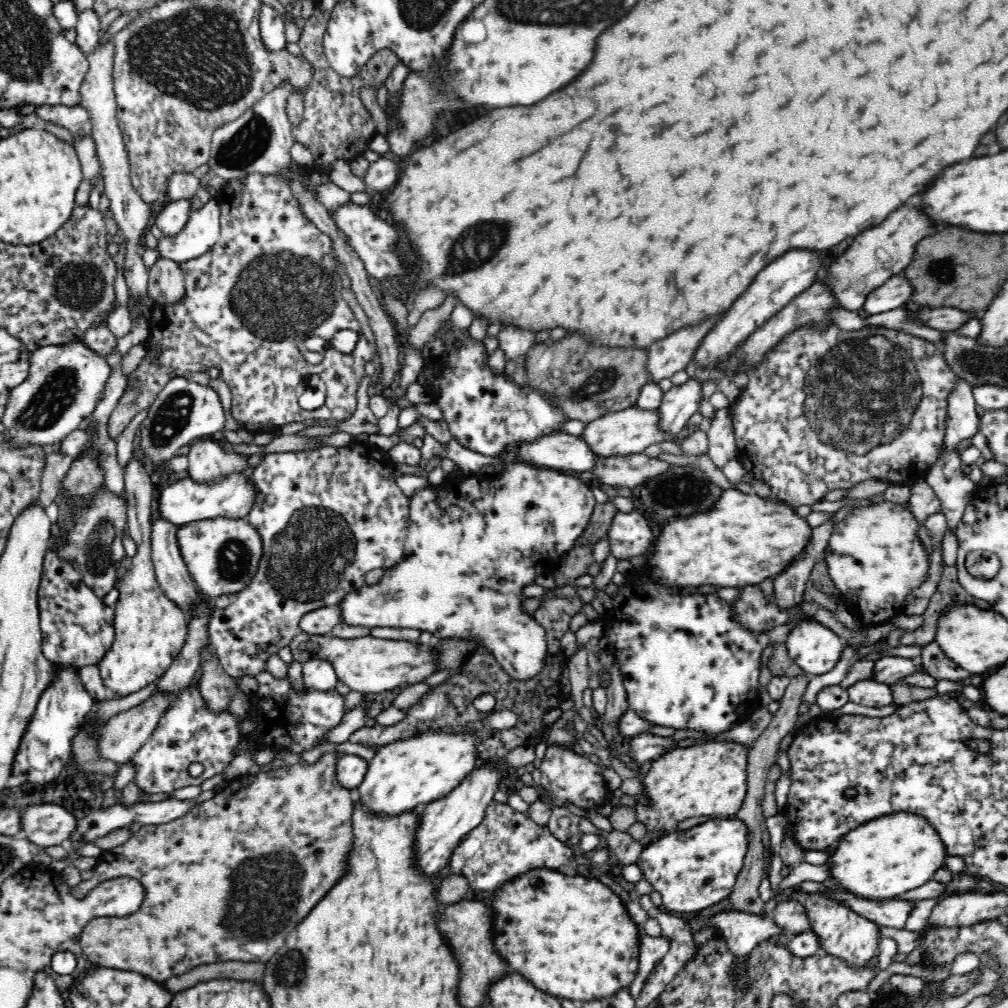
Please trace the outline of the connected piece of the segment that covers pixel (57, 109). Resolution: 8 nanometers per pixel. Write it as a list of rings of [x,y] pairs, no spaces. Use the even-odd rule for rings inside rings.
[[[64,104],[38,106],[35,113],[39,118],[63,126],[76,135],[86,136],[92,132],[90,113],[81,104],[72,108]]]

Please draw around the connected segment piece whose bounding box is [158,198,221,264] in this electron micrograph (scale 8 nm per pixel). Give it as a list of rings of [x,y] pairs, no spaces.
[[[211,198],[205,206],[191,212],[186,226],[177,236],[163,236],[158,240],[158,255],[177,264],[203,256],[221,236],[220,216],[220,205]]]

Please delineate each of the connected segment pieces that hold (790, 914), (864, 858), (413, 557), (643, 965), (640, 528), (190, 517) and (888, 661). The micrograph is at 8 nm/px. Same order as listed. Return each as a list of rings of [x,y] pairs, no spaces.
[[[800,900],[779,902],[771,912],[770,919],[776,926],[784,928],[781,934],[797,935],[811,928],[807,910]]]
[[[902,812],[876,818],[874,821],[848,831],[848,834],[844,834],[839,839],[837,849],[828,858],[828,865],[830,865],[830,878],[838,881],[848,892],[864,899],[885,901],[895,899],[908,890],[920,888],[926,882],[930,882],[936,870],[944,866],[946,858],[946,847],[942,844],[936,829],[930,825],[930,821],[919,817],[918,814]]]
[[[509,463],[502,474],[487,475],[485,480],[475,478],[473,475],[460,480],[455,476],[450,476],[443,483],[422,487],[409,498],[409,529],[403,542],[405,553],[401,561],[392,568],[386,569],[380,582],[374,585],[365,584],[361,589],[347,594],[338,602],[340,613],[342,613],[342,621],[352,626],[366,626],[368,628],[376,628],[376,626],[380,626],[380,628],[384,628],[384,626],[390,626],[390,628],[413,628],[421,632],[430,632],[434,640],[440,638],[473,640],[477,648],[483,646],[483,648],[489,650],[492,656],[495,656],[501,668],[515,682],[532,679],[540,675],[540,673],[545,673],[547,670],[545,658],[548,655],[546,629],[533,616],[524,613],[522,600],[525,596],[522,594],[522,588],[533,584],[537,577],[536,574],[528,576],[528,570],[538,570],[538,566],[542,570],[550,560],[558,560],[560,556],[564,555],[564,552],[568,552],[576,545],[597,505],[591,489],[590,485],[582,483],[578,477],[566,476],[562,471],[534,468],[530,465],[524,465],[524,463]]]
[[[641,929],[638,934],[638,947],[640,947],[640,956],[638,970],[636,970],[636,976],[632,980],[632,984],[629,986],[630,994],[632,998],[636,1000],[642,986],[647,980],[647,977],[654,970],[655,965],[664,958],[663,956],[668,952],[670,945],[670,939],[668,937],[652,938],[648,936]]]
[[[617,511],[613,517],[612,526],[607,532],[612,557],[618,561],[629,560],[652,549],[656,536],[646,517],[636,511]]]
[[[228,474],[226,477],[209,483],[198,483],[190,477],[186,477],[171,485],[158,488],[155,510],[162,519],[172,522],[176,526],[218,517],[246,519],[248,512],[254,506],[254,496],[252,482],[248,483],[248,477],[244,474]]]
[[[881,656],[875,663],[875,674],[870,679],[875,682],[894,685],[905,679],[907,676],[912,676],[916,671],[924,673],[920,661],[911,658],[900,656]]]

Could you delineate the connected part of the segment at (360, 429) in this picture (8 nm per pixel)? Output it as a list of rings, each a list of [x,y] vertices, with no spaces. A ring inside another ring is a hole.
[[[374,376],[364,377],[358,386],[356,393],[357,407],[354,414],[340,423],[334,424],[334,427],[339,428],[340,431],[350,433],[353,436],[358,434],[376,434],[378,432],[379,418],[371,411],[369,407],[369,397],[371,392],[368,391],[368,386],[375,382]]]

